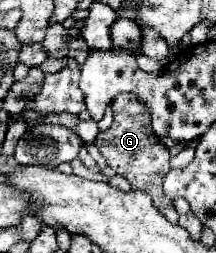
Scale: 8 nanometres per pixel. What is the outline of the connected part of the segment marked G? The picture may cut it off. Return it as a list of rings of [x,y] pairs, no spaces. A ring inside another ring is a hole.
[[[116,95],[112,101],[112,113],[114,113],[114,123],[108,131],[100,133],[96,137],[96,147],[106,159],[106,165],[112,167],[118,175],[122,175],[132,189],[140,189],[148,193],[154,201],[156,207],[160,207],[162,215],[170,221],[178,221],[178,213],[174,209],[172,199],[168,199],[162,191],[162,179],[170,171],[170,153],[168,149],[160,143],[160,139],[154,135],[150,127],[150,113],[146,111],[146,105],[136,99],[136,95]]]

